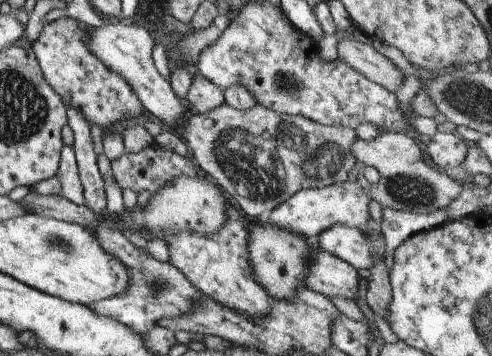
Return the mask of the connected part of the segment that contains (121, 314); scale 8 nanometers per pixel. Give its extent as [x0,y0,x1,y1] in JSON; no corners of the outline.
[87,223,201,335]

